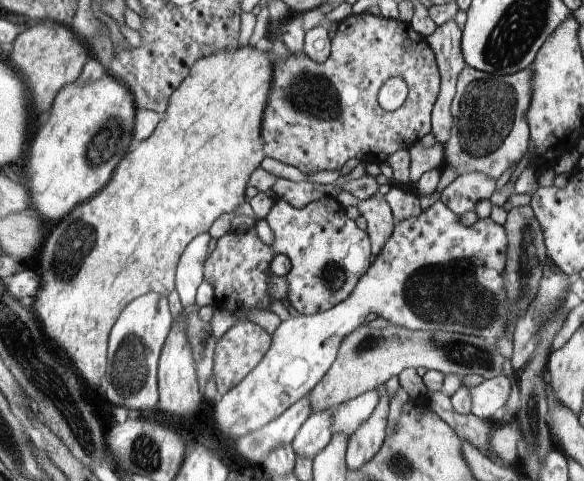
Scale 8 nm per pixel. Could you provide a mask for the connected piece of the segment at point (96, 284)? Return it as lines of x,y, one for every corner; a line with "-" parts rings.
283,26
280,28
278,32
278,36
274,38
270,38
269,36
263,42
263,44
258,44
256,46
248,45
248,47
238,47
236,51
228,51
228,49
222,49
222,51
218,51
214,53
214,55
204,57
204,59
200,59
196,64
193,65
191,69
191,73
188,73
188,76
184,79
183,84
172,94
171,101
169,106
167,107
167,111
164,113
164,119
160,122
158,129
154,131
154,133
143,141
140,145
135,145
132,148
131,152
128,153
126,157
120,162
120,165
116,168
115,175
112,176
110,183
108,183
108,189
104,188
96,197
89,199
84,202
84,205
80,204
80,207
75,207
74,211
62,221
62,223
58,223
58,227
50,233
50,237
48,237
48,241
46,241
46,245
44,245
44,249
42,249
42,253
40,253
40,259
38,263
40,263
40,275
42,275
42,285
40,285
40,291
38,291
38,295
34,298
34,302
32,304
32,308
37,314
37,317
41,321
41,325
44,325
44,329
46,329
46,333
48,333
48,337
58,345
58,347
62,347
68,355
70,355
70,359
74,361
74,365
76,365
76,369
78,369
78,373
88,381
88,384
98,385
102,384
104,376
108,371
108,348
109,348
109,339
111,336
112,328
115,327
116,322
119,320
118,317
122,315
122,311
126,311
126,308
132,301
136,301
140,296
149,293
159,293
164,296
169,296
172,291
177,289
176,276
178,271
178,265
180,265
180,260
182,259
182,255
184,255
184,251
188,249
188,245
196,239
199,235
207,234
210,231
210,227
214,225
214,221
220,217
220,215
232,213
235,215
236,211
240,209
244,204
247,203
248,198
246,197
246,188
248,187
248,181
250,181
250,177
252,177
252,173
262,165
262,161
266,159
267,153
265,152
264,141
262,137
263,132
263,123
264,123
264,113
266,113
266,108
268,107
268,100
270,97
270,92
272,91
272,84
274,83
274,72
276,68
276,59
274,58
274,52
277,49
280,49
280,33
283,30

